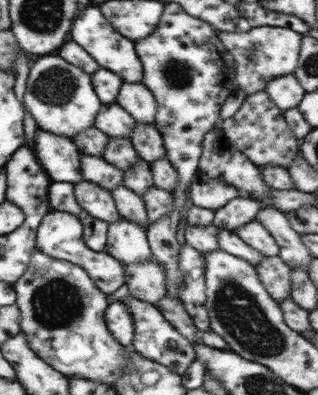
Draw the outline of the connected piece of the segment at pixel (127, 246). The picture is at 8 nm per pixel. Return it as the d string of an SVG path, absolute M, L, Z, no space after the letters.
M122 217L109 223L108 239L103 252L121 261L124 266L153 257L145 225Z

